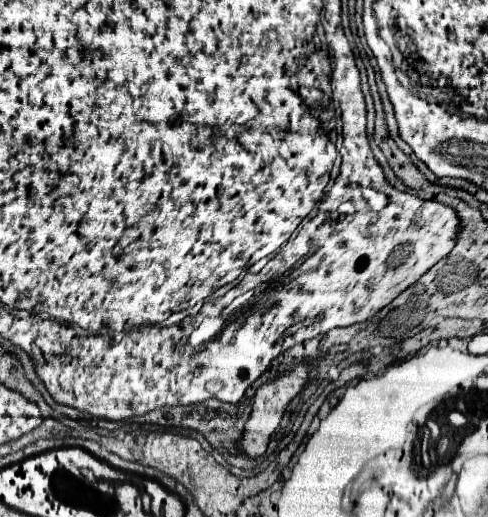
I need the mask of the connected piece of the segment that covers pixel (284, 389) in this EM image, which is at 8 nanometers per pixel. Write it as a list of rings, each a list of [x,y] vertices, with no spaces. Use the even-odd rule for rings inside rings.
[[[297,365],[297,367],[293,367],[293,369],[285,371],[285,373],[281,373],[275,381],[271,381],[271,383],[267,383],[267,385],[263,385],[263,387],[257,389],[257,393],[255,393],[255,397],[253,397],[253,411],[251,411],[251,417],[249,417],[247,425],[245,425],[243,439],[239,441],[241,449],[243,449],[249,457],[259,457],[259,455],[265,453],[267,443],[269,443],[269,437],[271,437],[271,433],[279,427],[279,421],[281,421],[281,417],[283,417],[283,411],[285,411],[287,403],[303,389],[303,385],[307,383],[309,371],[311,371],[311,369],[305,367],[305,365]]]

